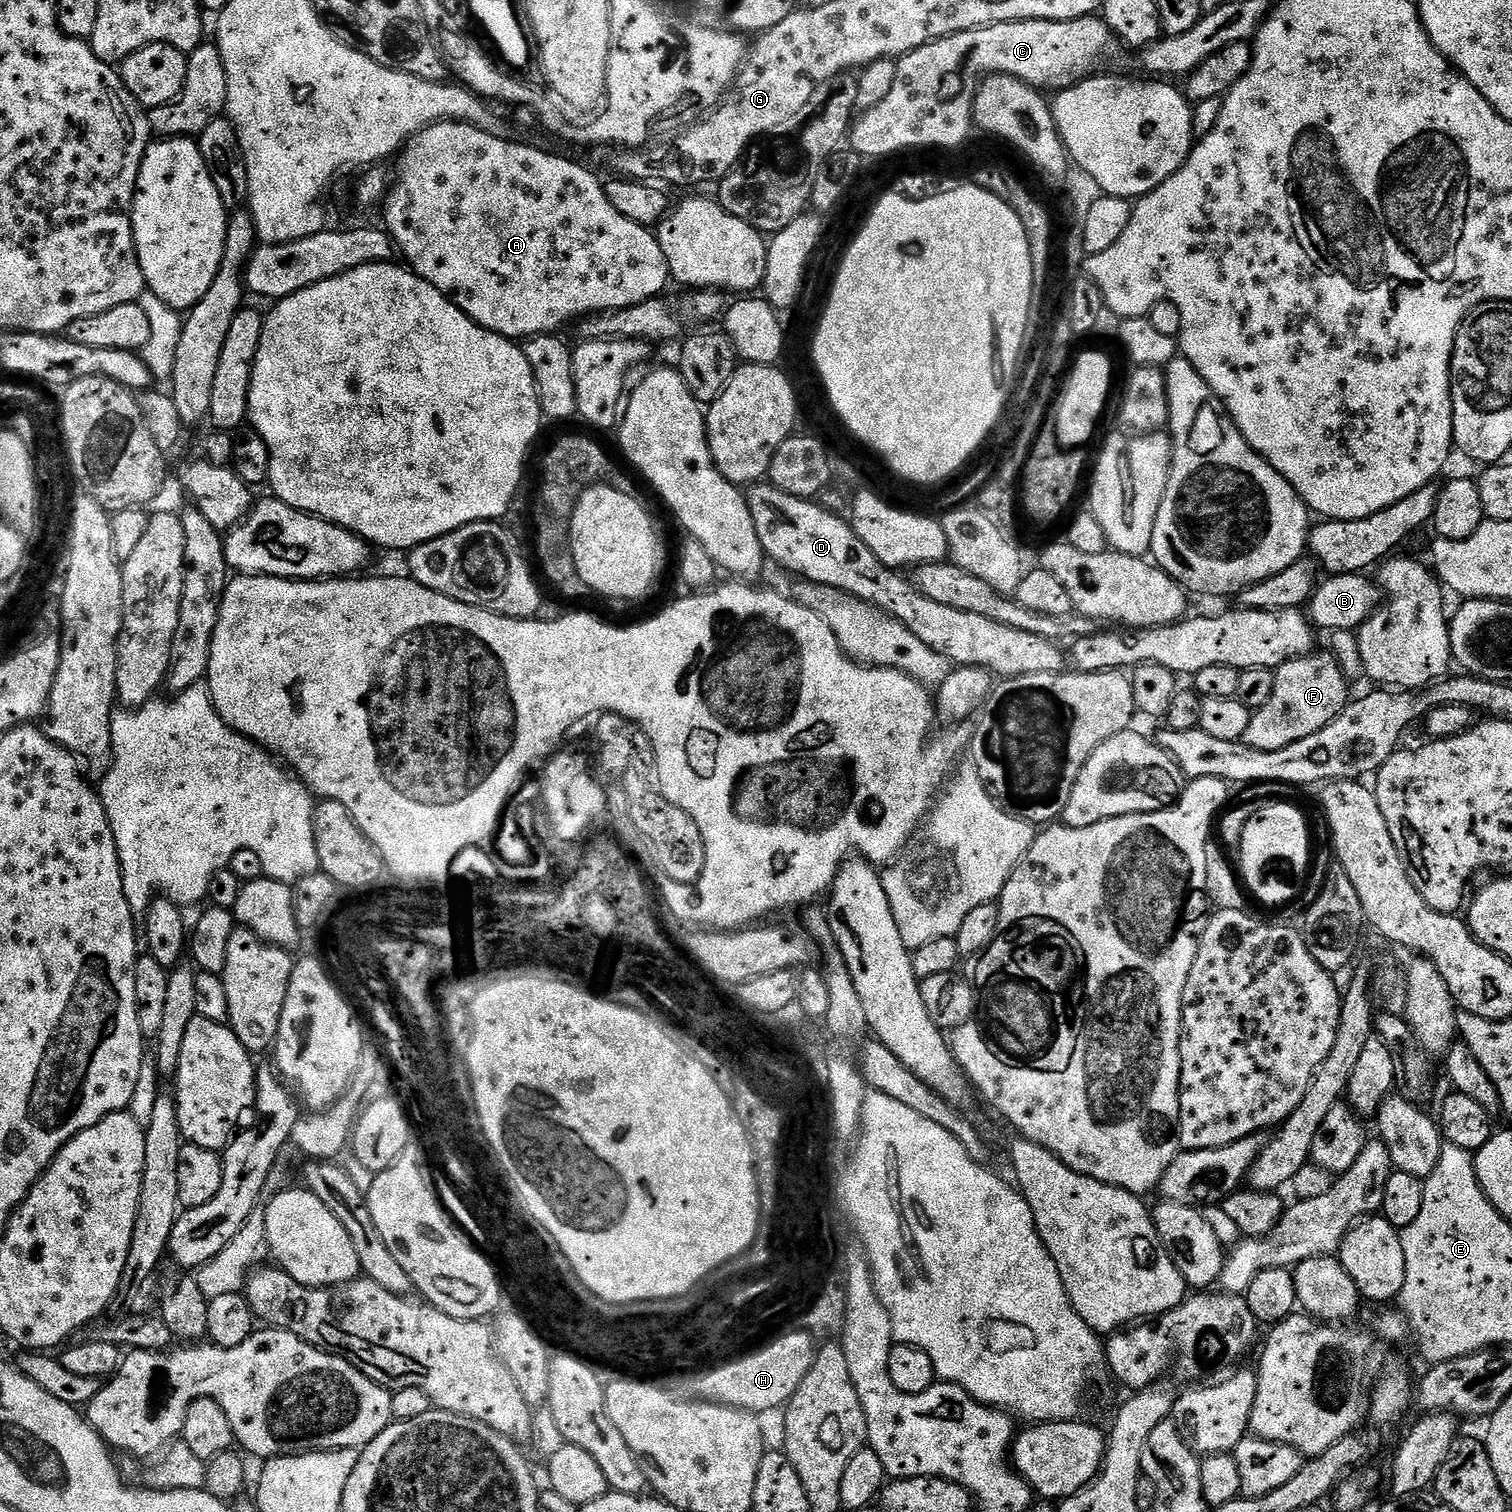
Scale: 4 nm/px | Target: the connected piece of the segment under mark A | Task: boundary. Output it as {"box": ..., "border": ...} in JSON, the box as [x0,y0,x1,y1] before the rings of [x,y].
{"box":[382,120,670,342],"border":[[[440,120],[436,124],[431,124],[429,128],[424,128],[421,132],[416,133],[407,144],[404,145],[402,151],[399,153],[396,164],[396,176],[394,172],[394,183],[389,187],[387,196],[382,201],[382,209],[384,208],[383,227],[386,229],[397,253],[404,255],[403,263],[407,265],[411,271],[420,276],[426,282],[430,282],[430,286],[434,286],[446,298],[450,298],[469,318],[476,324],[482,325],[486,330],[496,332],[500,336],[506,336],[509,340],[517,342],[523,341],[530,336],[542,336],[545,334],[556,334],[564,328],[568,323],[579,322],[585,316],[594,316],[598,312],[617,312],[623,308],[630,306],[638,306],[647,300],[655,300],[661,295],[660,292],[667,284],[670,284],[670,277],[668,275],[668,263],[666,262],[666,254],[662,254],[662,246],[656,241],[656,233],[651,227],[639,224],[638,222],[630,222],[630,218],[626,218],[622,214],[618,214],[618,210],[614,210],[614,206],[610,206],[610,198],[606,198],[604,193],[604,184],[599,180],[594,173],[588,168],[583,168],[580,164],[575,164],[572,160],[567,160],[564,156],[555,156],[552,152],[543,152],[540,148],[531,148],[528,144],[515,144],[515,139],[509,138],[503,140],[494,134],[490,134],[481,128],[475,128],[473,124],[466,124],[463,120]]]}

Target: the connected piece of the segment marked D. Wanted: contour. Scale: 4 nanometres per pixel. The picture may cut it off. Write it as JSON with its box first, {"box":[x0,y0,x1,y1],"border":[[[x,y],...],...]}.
{"box":[746,482,1066,678],"border":[[[770,482],[751,485],[746,495],[758,542],[771,563],[773,560],[790,572],[797,572],[809,584],[821,584],[873,604],[902,622],[902,626],[906,626],[918,642],[926,642],[930,650],[942,654],[953,665],[986,668],[1000,678],[1065,671],[1066,652],[1060,649],[1057,641],[1002,626],[1002,622],[982,618],[982,614],[954,610],[954,606],[941,606],[934,602],[934,598],[918,594],[907,575],[887,568],[866,546],[866,542],[858,538],[845,517],[843,520],[835,516],[820,502],[794,498],[794,494],[786,494],[786,490],[778,490]]]}

